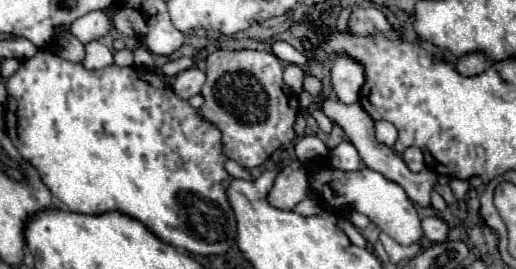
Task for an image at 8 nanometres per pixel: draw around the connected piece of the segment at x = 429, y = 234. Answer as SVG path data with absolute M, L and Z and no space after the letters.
M423 218L421 220L421 226L423 226L423 232L425 232L425 238L427 240L431 240L435 244L447 240L449 226L441 218Z

